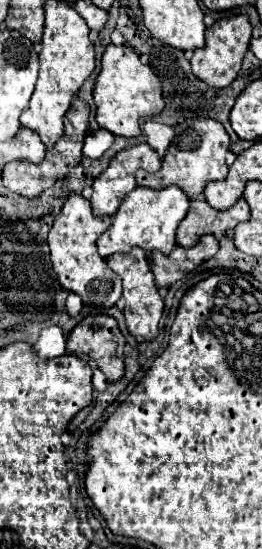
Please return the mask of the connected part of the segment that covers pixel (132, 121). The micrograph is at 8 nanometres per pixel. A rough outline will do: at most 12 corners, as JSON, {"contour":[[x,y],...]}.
{"contour":[[108,44],[96,78],[96,120],[140,136],[164,108],[158,76],[128,46]]}

